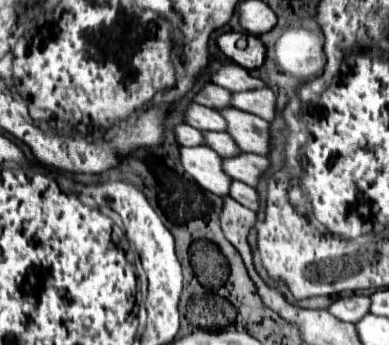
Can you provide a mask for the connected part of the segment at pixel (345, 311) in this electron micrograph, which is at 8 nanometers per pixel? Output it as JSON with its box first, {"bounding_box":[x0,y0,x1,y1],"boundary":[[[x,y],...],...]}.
{"bounding_box":[326,296,370,322],"boundary":[[[344,296],[344,298],[336,298],[326,310],[342,320],[342,322],[358,322],[358,318],[362,318],[368,312],[370,306],[370,298],[368,296]]]}

